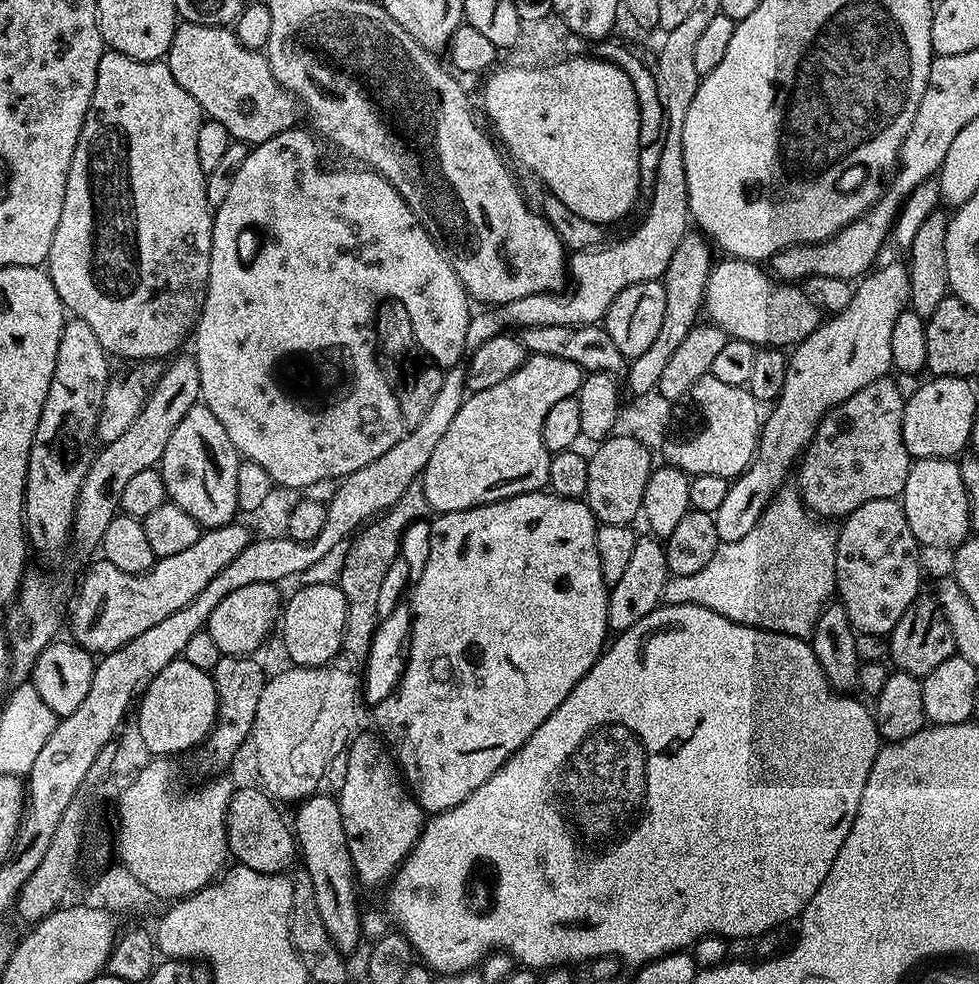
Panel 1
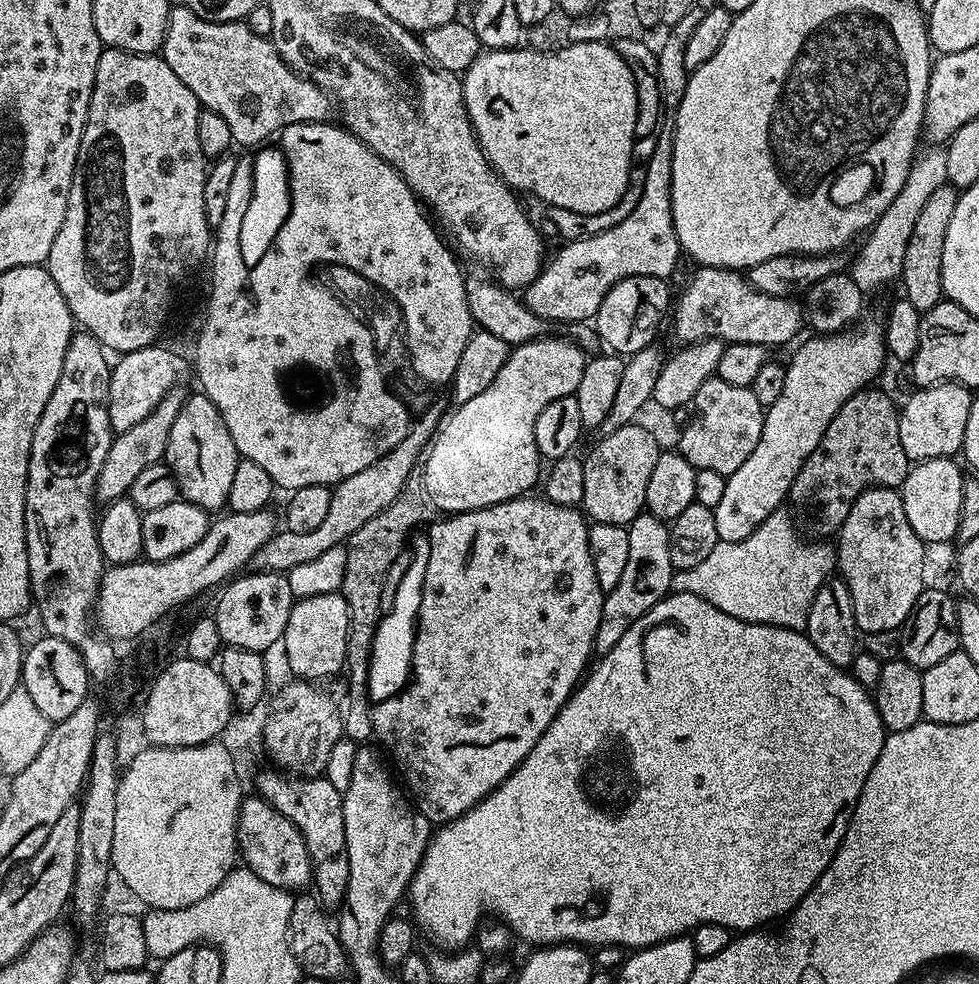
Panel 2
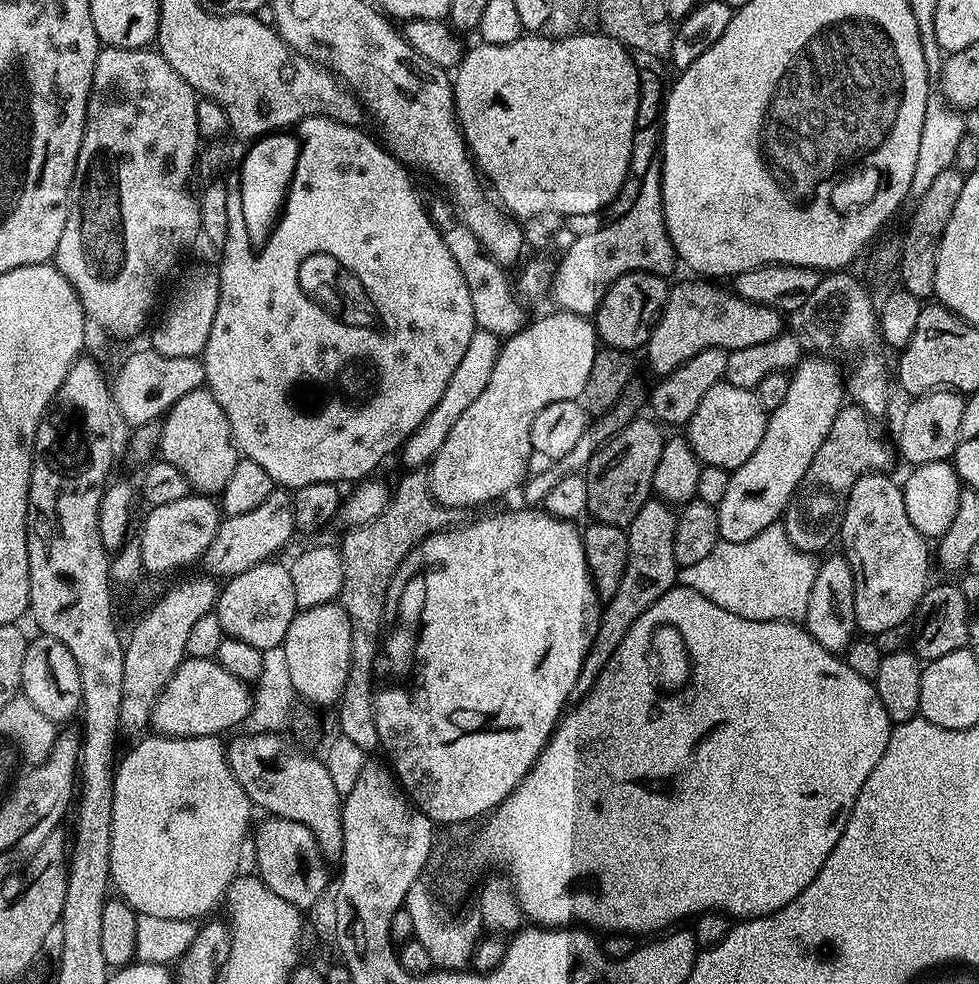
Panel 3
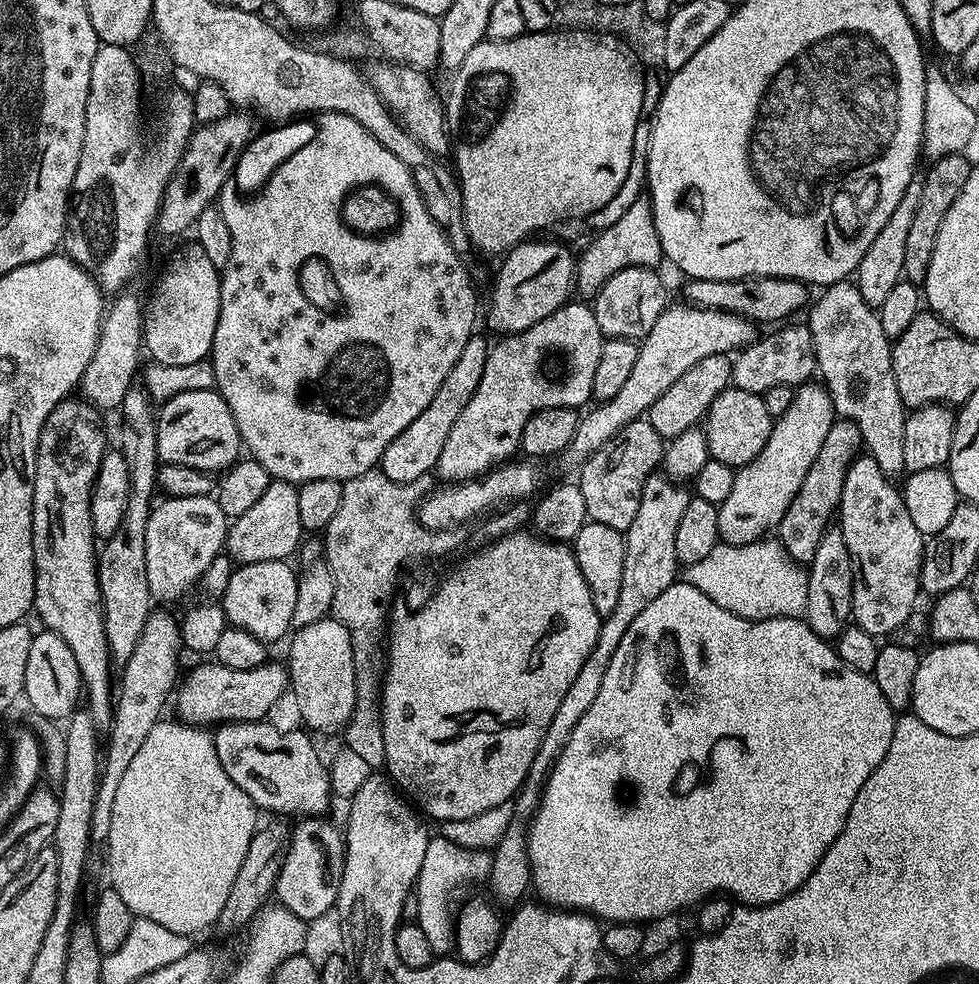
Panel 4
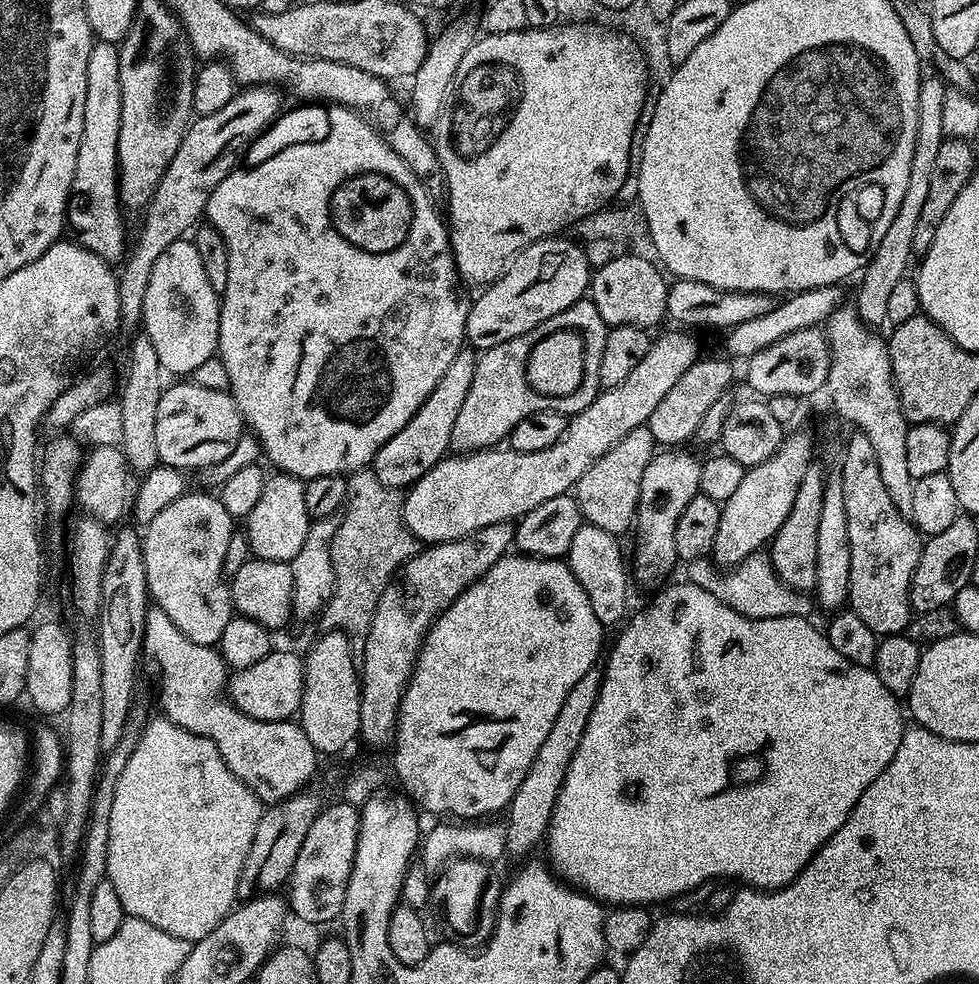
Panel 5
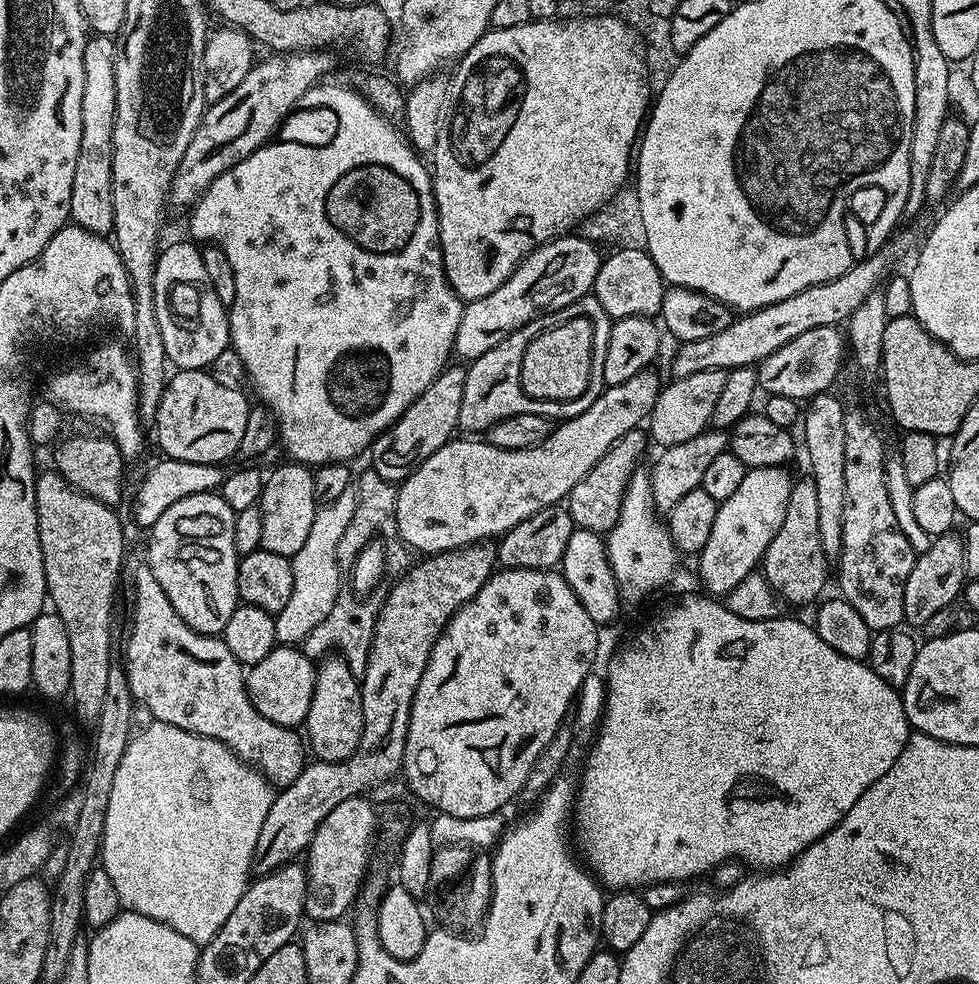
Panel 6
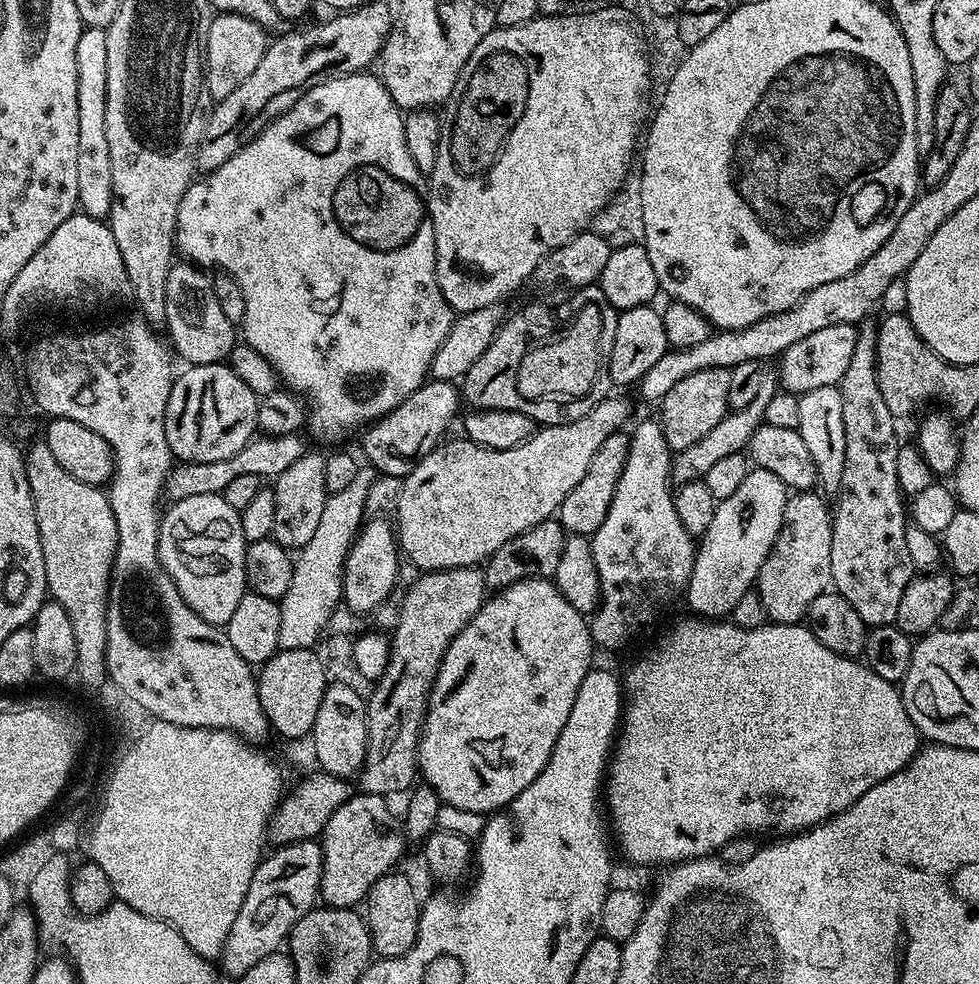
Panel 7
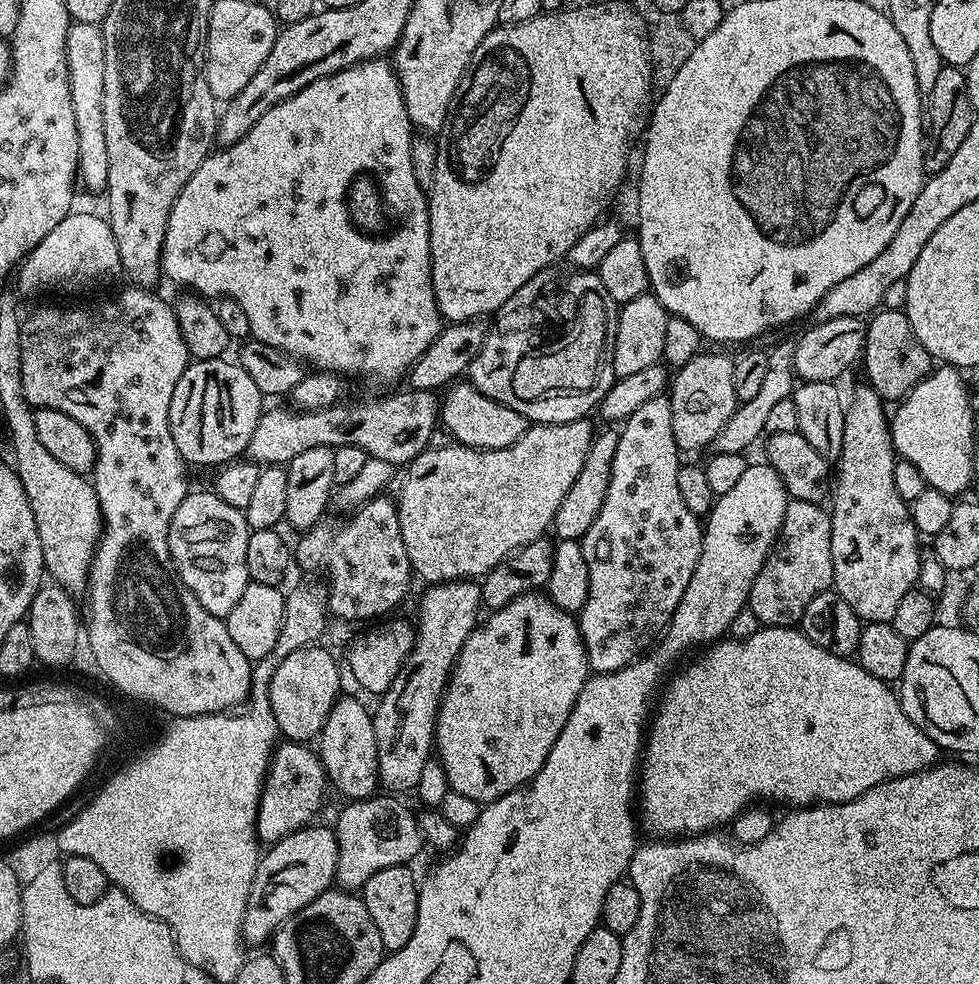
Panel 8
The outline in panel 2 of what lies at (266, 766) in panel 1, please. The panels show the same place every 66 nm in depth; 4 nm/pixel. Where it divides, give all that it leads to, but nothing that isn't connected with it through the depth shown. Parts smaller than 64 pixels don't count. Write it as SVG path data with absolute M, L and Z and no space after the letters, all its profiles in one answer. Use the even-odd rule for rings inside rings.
M292 680L275 694L266 717L264 732L265 753L285 771L312 776L321 773L330 758L331 750L341 741L344 718L337 705L319 685L309 681Z

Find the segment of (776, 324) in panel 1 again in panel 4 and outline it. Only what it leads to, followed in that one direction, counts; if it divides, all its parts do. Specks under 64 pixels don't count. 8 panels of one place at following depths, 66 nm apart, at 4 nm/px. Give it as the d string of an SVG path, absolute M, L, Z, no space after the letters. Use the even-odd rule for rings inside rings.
M687 302L679 303L669 303L668 307L664 309L664 313L658 318L658 322L654 322L650 334L646 334L644 339L639 341L640 349L638 350L638 359L634 361L634 371L631 372L630 379L622 385L622 390L618 390L618 394L614 394L614 398L601 400L592 406L596 408L589 407L580 416L578 428L574 430L574 438L568 443L566 449L566 456L569 456L570 459L576 460L575 462L587 460L602 445L610 442L610 438L614 438L627 424L641 419L647 413L648 408L654 406L654 402L658 402L658 398L662 398L662 394L666 394L666 390L670 390L670 386L674 386L674 382L678 382L678 378L682 378L682 374L686 374L686 370L690 370L690 366L694 366L694 362L702 362L702 358L706 358L710 354L735 353L741 348L748 347L753 340L757 339L757 325L753 321L747 320L746 317L739 316L737 312L725 312L723 308L701 308Z

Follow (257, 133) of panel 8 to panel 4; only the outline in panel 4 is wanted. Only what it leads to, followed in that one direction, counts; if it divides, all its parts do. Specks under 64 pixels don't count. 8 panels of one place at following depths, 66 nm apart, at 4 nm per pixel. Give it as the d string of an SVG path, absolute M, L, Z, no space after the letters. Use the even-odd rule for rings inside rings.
M337 112L321 113L315 150L310 150L310 145L299 147L296 156L290 159L290 166L278 167L267 175L268 192L250 206L244 204L244 188L240 190L240 183L234 179L225 182L218 197L219 210L226 218L226 226L230 226L232 253L220 278L221 312L210 353L216 379L215 391L220 393L226 406L230 406L243 447L252 451L249 452L251 459L262 465L272 480L289 480L297 486L314 478L334 478L343 482L373 471L379 465L386 446L390 446L390 442L394 442L394 438L398 438L398 434L402 434L402 430L406 430L406 426L410 426L410 422L430 406L430 398L438 394L438 386L446 382L446 374L454 370L454 362L458 362L466 342L470 342L474 334L476 292L460 261L463 260L461 253L450 246L444 230L437 226L430 214L426 214L422 194L418 194L418 186L414 186L410 170L390 154L382 142L374 142L360 123ZM312 252L328 256L328 260L332 260L332 268L336 268L336 276L340 276L340 288L344 288L344 296L348 296L348 316L344 316L344 320L324 320L324 316L316 316L316 312L300 300L300 292L296 292L296 264L300 264L304 256L312 256Z

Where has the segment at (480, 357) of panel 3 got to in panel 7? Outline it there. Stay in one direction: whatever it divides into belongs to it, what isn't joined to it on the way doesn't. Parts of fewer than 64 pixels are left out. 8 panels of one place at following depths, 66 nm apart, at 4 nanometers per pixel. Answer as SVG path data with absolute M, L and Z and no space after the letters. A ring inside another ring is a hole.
M429 379L410 398L406 398L381 420L374 420L363 429L364 456L382 476L405 477L427 452L445 439L444 431L462 405L462 392L453 381Z

